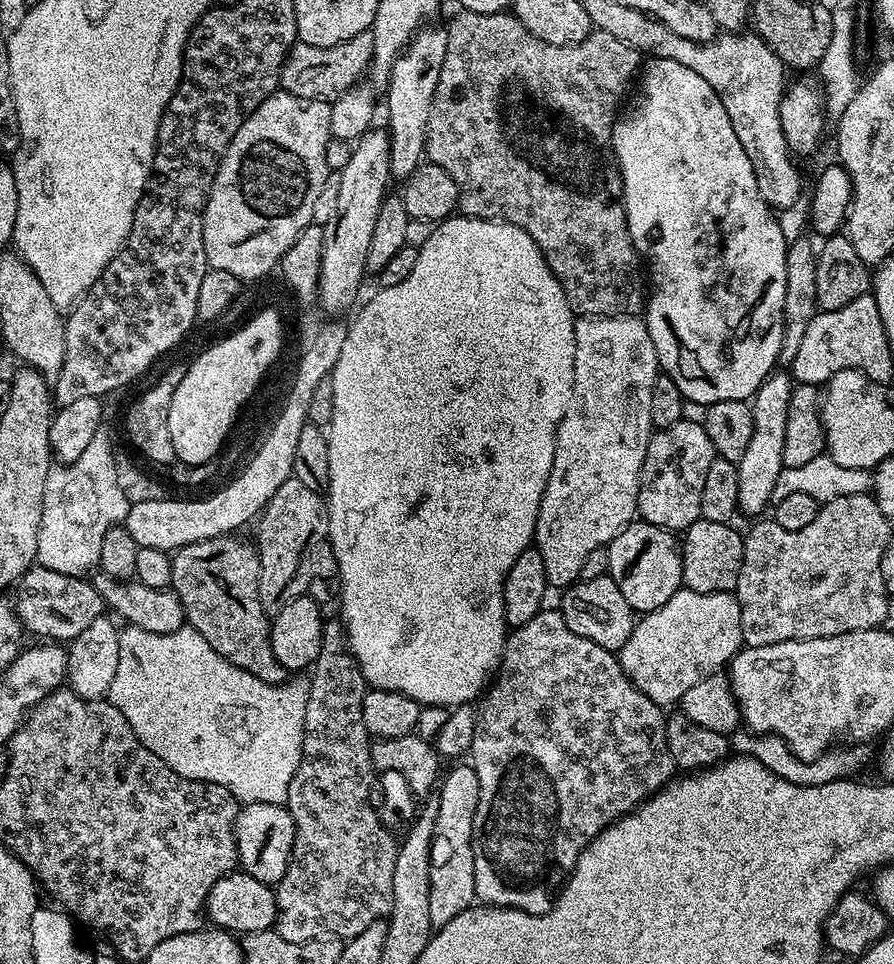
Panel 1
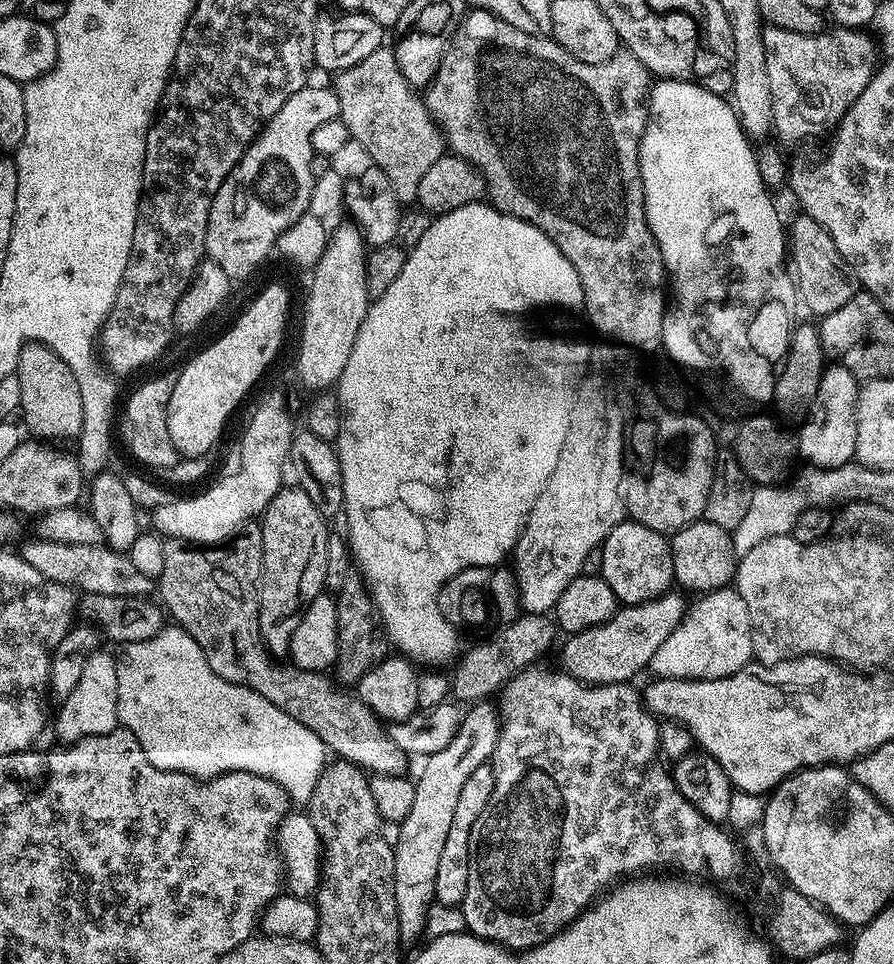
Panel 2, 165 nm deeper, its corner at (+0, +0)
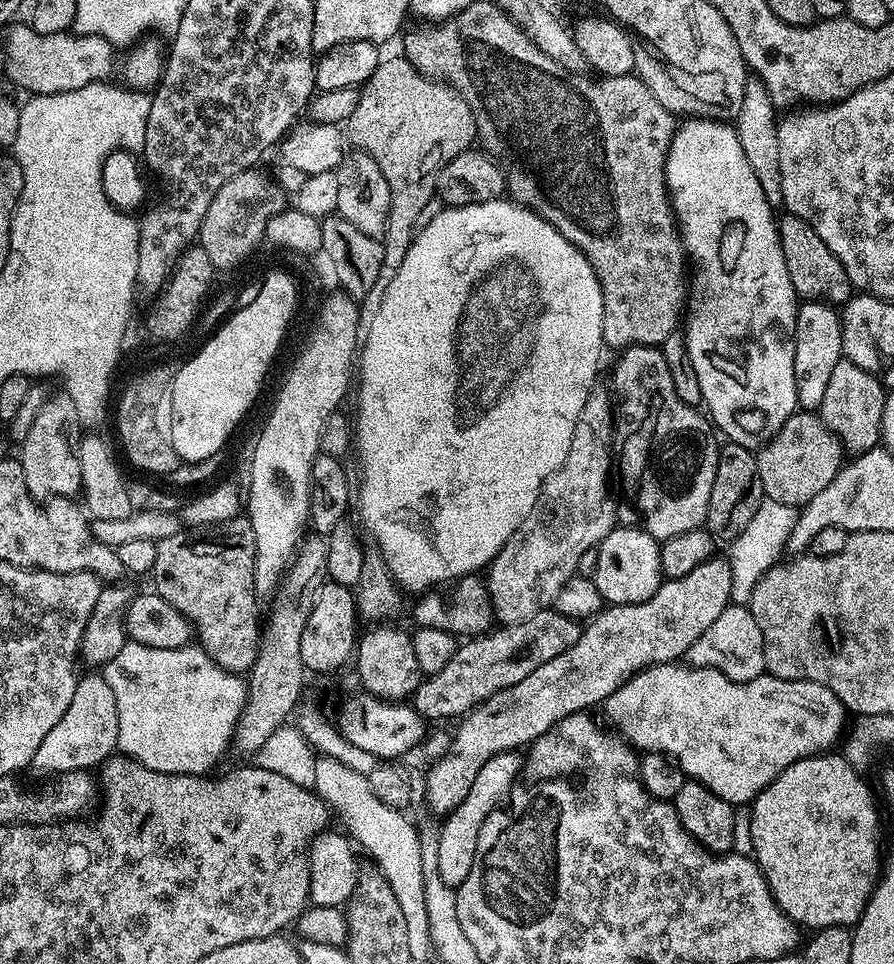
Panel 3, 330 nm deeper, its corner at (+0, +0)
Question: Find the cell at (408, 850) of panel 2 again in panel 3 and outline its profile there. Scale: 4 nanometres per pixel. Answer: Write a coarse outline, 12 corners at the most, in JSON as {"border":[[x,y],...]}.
{"border":[[713,555],[463,717],[428,772],[447,814],[492,756],[687,657],[730,603]]}

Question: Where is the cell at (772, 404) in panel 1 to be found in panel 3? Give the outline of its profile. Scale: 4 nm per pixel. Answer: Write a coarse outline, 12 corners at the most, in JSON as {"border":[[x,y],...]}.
{"border":[[796,309],[796,403],[818,410],[844,355],[841,313]]}

